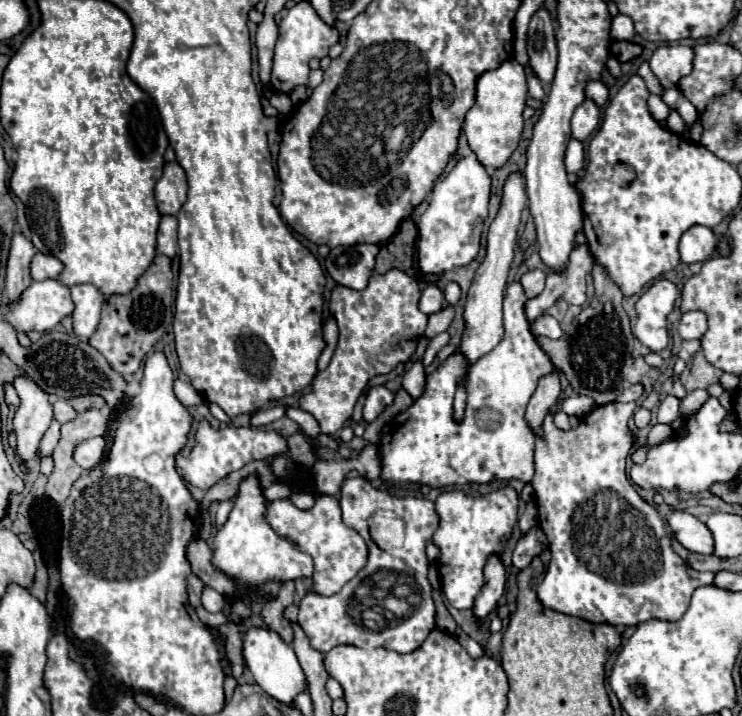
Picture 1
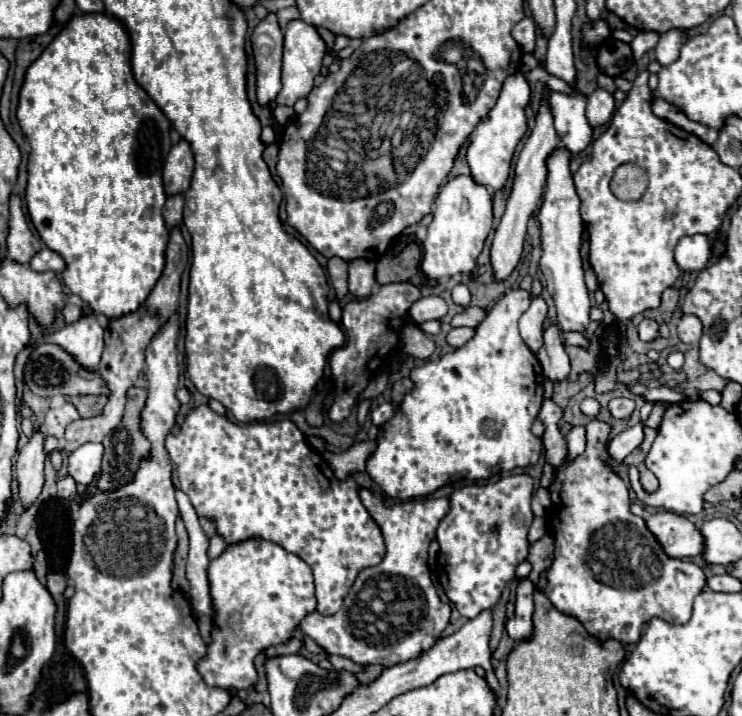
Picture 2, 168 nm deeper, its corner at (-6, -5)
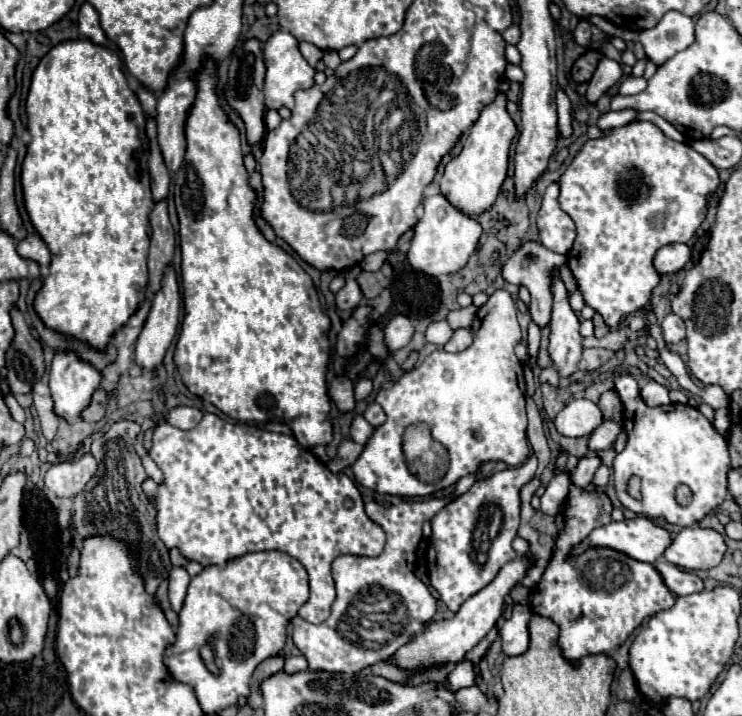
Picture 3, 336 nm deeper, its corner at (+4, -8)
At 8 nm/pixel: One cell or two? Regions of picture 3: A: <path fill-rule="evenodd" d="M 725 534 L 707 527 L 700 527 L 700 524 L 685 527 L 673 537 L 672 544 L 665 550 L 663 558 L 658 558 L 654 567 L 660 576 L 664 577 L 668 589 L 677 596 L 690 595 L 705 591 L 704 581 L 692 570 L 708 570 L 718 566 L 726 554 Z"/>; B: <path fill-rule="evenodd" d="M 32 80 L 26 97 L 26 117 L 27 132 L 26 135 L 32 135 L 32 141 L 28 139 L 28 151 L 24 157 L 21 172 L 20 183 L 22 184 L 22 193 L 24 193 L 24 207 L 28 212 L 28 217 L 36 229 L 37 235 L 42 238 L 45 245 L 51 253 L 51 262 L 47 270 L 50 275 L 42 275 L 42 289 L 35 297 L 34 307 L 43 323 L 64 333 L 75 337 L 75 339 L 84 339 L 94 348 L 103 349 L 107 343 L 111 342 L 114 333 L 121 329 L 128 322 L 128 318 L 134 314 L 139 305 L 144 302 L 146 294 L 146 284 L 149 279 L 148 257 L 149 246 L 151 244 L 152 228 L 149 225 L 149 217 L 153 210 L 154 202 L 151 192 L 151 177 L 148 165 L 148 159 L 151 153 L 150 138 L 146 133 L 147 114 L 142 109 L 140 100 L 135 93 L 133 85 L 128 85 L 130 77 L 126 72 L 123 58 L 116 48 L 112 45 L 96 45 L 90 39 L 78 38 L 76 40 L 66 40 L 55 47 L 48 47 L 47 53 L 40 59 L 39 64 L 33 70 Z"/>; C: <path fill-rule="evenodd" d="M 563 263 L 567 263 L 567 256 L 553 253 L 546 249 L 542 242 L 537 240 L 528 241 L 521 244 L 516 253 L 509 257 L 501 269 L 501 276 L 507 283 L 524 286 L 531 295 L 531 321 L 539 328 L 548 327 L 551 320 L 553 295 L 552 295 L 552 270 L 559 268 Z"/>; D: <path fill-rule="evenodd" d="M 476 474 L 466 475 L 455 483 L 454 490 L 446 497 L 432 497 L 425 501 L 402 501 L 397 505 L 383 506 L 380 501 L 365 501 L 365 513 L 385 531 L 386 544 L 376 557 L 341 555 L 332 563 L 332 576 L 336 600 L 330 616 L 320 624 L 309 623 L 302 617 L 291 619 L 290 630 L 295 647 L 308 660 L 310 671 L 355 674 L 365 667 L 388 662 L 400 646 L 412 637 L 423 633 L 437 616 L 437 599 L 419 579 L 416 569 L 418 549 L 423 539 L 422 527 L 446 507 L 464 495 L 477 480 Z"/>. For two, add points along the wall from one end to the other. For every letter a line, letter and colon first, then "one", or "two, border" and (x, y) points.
A: two, border (663, 558), (683, 569), (691, 570)
B: one
C: one
D: one

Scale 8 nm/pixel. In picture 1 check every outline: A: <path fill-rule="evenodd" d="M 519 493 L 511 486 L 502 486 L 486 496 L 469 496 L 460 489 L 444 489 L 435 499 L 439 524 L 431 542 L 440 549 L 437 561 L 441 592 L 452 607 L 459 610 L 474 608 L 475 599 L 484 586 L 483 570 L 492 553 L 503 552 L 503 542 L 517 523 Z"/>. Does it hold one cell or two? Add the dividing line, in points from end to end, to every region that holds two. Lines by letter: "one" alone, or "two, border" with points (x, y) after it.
A: one

